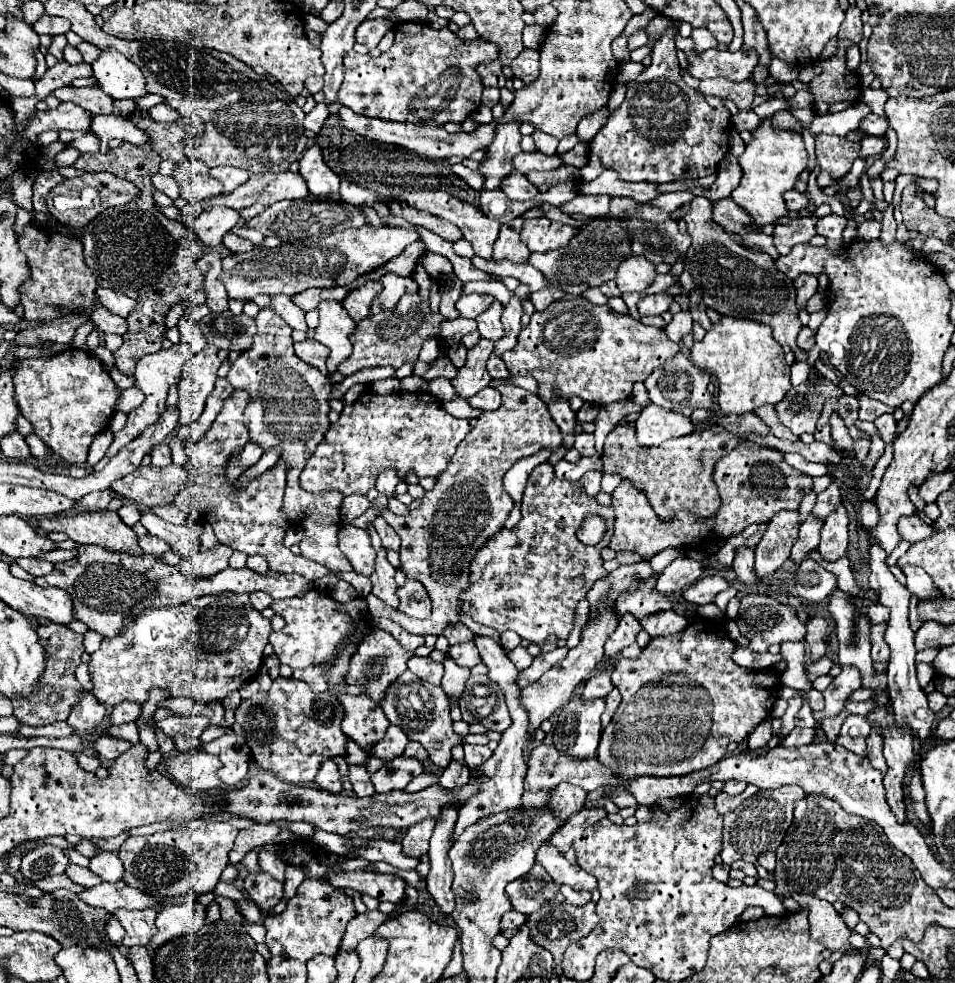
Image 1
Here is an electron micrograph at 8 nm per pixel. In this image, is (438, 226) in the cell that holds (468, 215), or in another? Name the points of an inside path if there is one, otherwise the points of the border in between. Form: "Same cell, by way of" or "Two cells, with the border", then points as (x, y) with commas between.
Two cells, with the border (390, 202), (406, 203), (408, 206), (414, 207), (419, 211), (429, 212), (431, 215), (435, 215), (435, 217), (447, 220), (461, 230), (464, 238)

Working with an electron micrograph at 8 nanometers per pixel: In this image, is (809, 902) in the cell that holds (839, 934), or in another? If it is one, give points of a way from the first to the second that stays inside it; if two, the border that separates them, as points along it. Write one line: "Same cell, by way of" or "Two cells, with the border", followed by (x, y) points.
Same cell, by way of (822, 920)

